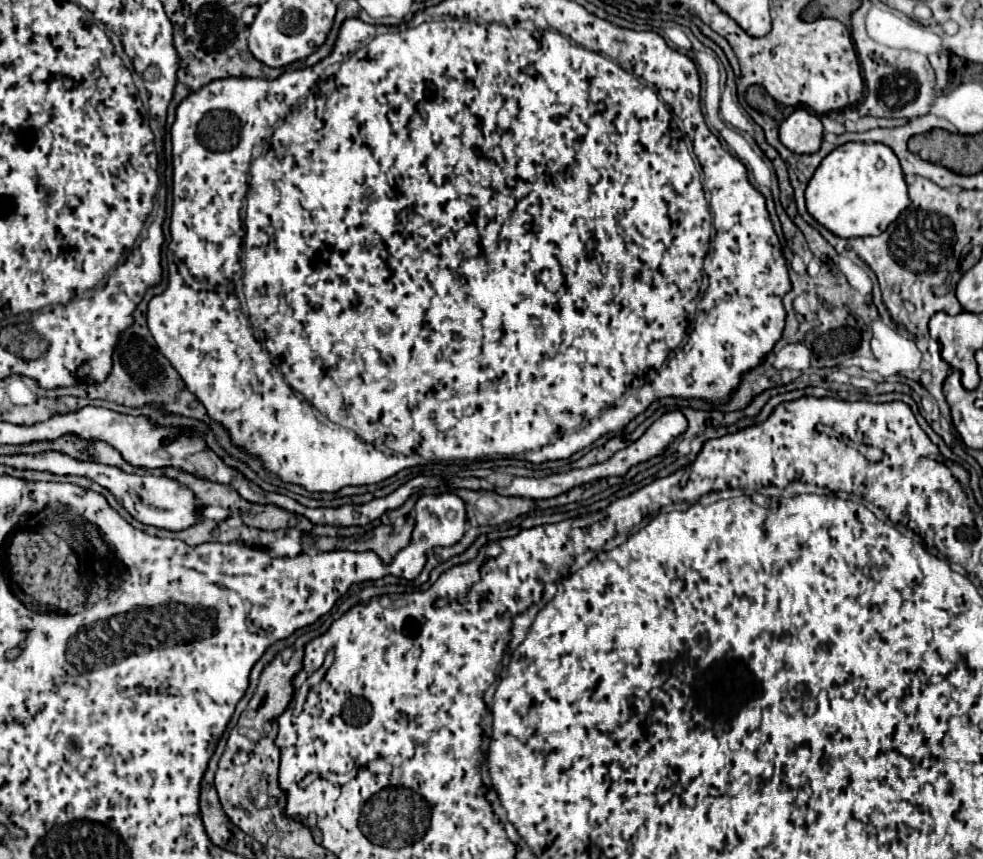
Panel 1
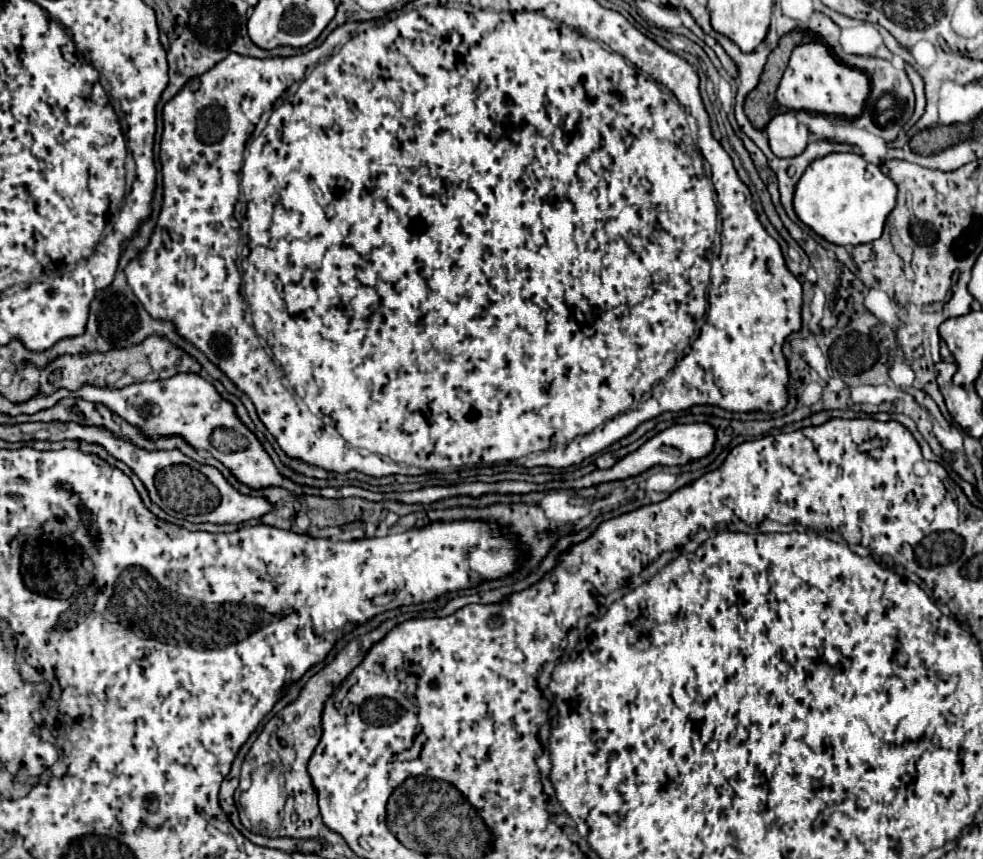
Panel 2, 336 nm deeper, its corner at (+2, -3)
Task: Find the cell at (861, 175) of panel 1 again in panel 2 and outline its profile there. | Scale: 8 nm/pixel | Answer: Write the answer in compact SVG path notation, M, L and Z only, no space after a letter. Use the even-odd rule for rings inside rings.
M830 153L816 159L802 175L794 193L794 209L802 223L834 245L854 247L874 243L884 231L884 223L896 207L896 183L858 153Z

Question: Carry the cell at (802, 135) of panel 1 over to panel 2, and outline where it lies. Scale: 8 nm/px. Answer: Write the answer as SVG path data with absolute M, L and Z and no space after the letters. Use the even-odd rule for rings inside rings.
M780 113L766 125L770 149L776 157L796 157L808 145L808 129L794 113Z

